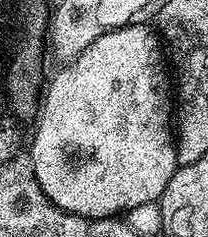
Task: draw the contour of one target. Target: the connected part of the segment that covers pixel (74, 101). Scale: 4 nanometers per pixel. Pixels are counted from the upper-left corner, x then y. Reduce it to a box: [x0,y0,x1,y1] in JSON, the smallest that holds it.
[29,24,176,220]

